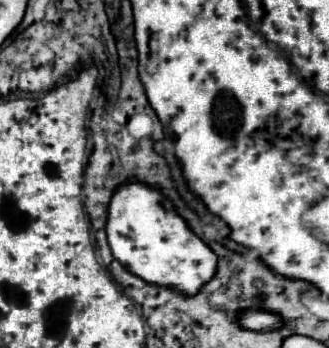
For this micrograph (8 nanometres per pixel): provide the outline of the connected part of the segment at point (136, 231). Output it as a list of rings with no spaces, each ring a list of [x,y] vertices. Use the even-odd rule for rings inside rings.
[[[131,181],[119,187],[109,205],[107,237],[113,257],[143,281],[159,287],[171,287],[187,297],[199,293],[217,271],[217,255],[187,227],[165,199],[163,191]]]

